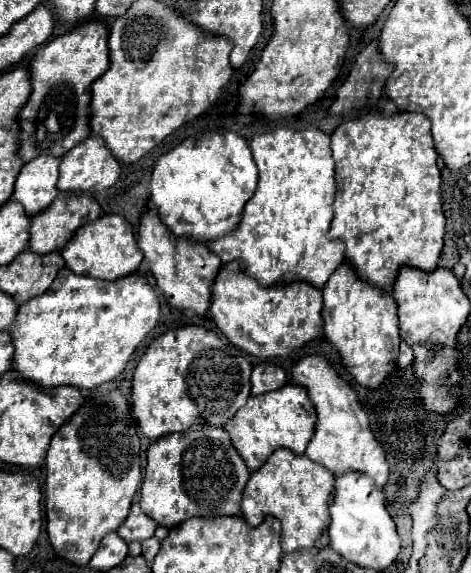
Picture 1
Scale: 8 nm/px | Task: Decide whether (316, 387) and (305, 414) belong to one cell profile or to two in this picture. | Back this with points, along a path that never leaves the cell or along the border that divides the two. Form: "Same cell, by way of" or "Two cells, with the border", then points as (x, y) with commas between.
Two cells, with the border (292, 381), (306, 389), (309, 399), (314, 403), (317, 412), (316, 429), (305, 451), (305, 455)

